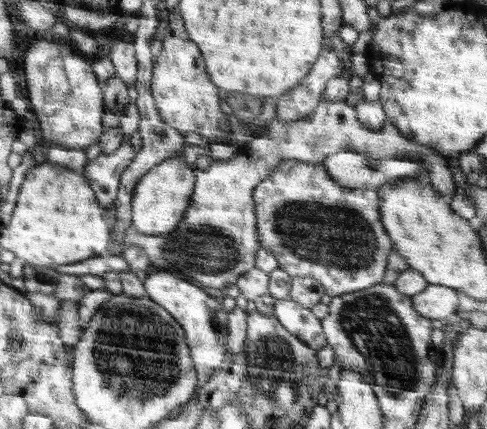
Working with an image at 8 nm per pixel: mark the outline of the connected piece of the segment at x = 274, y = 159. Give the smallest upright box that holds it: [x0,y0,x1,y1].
[105,99,457,291]

